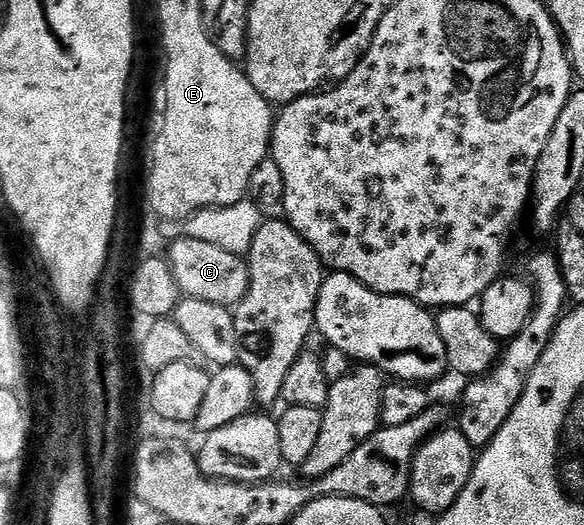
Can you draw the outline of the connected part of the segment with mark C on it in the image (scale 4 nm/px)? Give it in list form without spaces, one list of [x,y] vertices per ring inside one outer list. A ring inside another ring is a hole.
[[[195,238],[174,240],[168,245],[169,268],[175,274],[175,282],[181,287],[182,297],[203,298],[203,302],[215,302],[232,309],[242,300],[249,289],[249,266],[242,257],[227,254],[211,242],[199,242]]]

